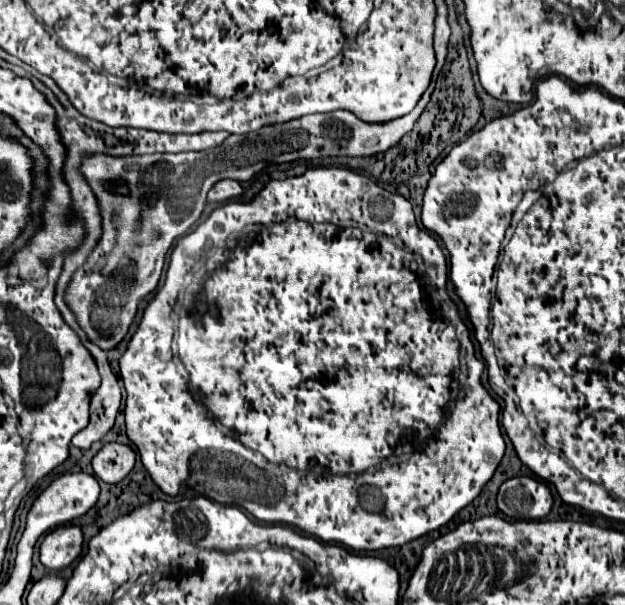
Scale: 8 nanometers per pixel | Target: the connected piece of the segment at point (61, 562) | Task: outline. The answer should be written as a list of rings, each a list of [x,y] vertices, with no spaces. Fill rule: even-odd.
[[[57,527],[45,535],[39,545],[39,559],[47,569],[61,571],[69,567],[79,555],[83,545],[83,533],[79,527]]]

